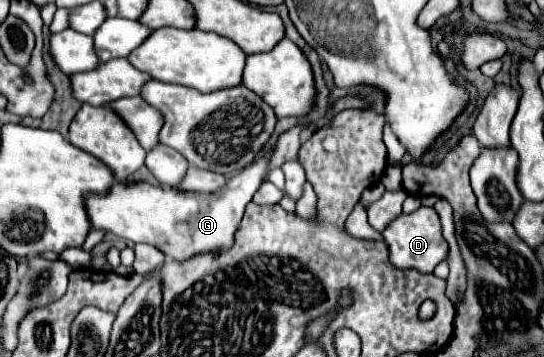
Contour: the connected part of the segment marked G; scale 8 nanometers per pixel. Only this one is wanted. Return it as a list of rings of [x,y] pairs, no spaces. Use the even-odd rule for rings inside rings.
[[[272,146],[248,168],[228,178],[224,188],[216,192],[180,192],[166,186],[138,182],[132,186],[114,184],[104,194],[88,194],[84,196],[84,206],[90,216],[90,226],[92,230],[110,232],[132,244],[152,244],[174,260],[186,260],[208,250],[230,248],[246,204],[266,180],[268,160],[274,150],[276,146]]]

